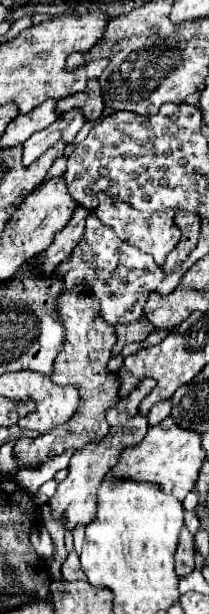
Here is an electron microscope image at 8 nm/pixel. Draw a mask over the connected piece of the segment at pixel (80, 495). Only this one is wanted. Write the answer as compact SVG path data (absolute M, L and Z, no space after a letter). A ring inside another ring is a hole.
M154 381L140 383L138 389L132 391L128 399L122 399L118 403L118 407L114 407L114 409L110 409L110 413L106 413L108 423L110 423L110 433L98 445L86 445L86 449L78 449L78 453L72 455L72 461L68 465L68 477L58 485L54 497L48 499L48 507L52 509L52 517L54 519L66 517L66 531L72 531L78 525L88 525L90 521L94 521L94 517L96 517L96 491L98 491L102 479L118 463L118 457L126 447L134 447L144 439L146 429L148 429L148 421L146 421L146 417L142 417L138 413L138 405L152 389L154 389Z

